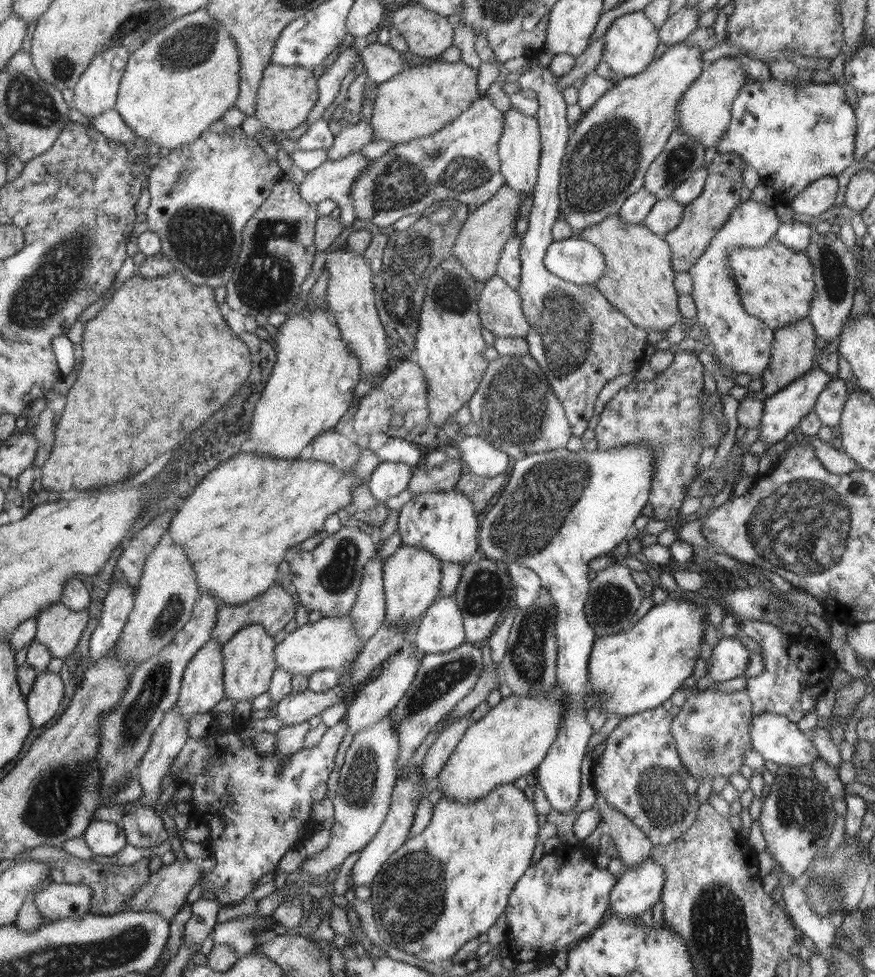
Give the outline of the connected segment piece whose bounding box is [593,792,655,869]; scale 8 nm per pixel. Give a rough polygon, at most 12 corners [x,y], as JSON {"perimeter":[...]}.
{"perimeter":[[600,793],[593,806],[624,869],[643,863],[655,845]]}

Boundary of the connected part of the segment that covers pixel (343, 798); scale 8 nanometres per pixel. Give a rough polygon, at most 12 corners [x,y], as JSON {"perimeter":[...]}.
{"perimeter":[[390,715],[353,736],[328,847],[300,866],[338,870],[376,836],[399,778]]}

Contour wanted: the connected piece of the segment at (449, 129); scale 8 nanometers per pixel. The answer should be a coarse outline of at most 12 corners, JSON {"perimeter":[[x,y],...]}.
{"perimeter":[[484,96],[354,181],[377,227],[505,185],[504,115]]}

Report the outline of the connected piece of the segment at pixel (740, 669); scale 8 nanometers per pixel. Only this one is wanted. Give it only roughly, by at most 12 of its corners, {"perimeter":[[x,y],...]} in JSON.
{"perimeter":[[724,636],[711,651],[707,672],[716,684],[746,672],[749,650]]}

